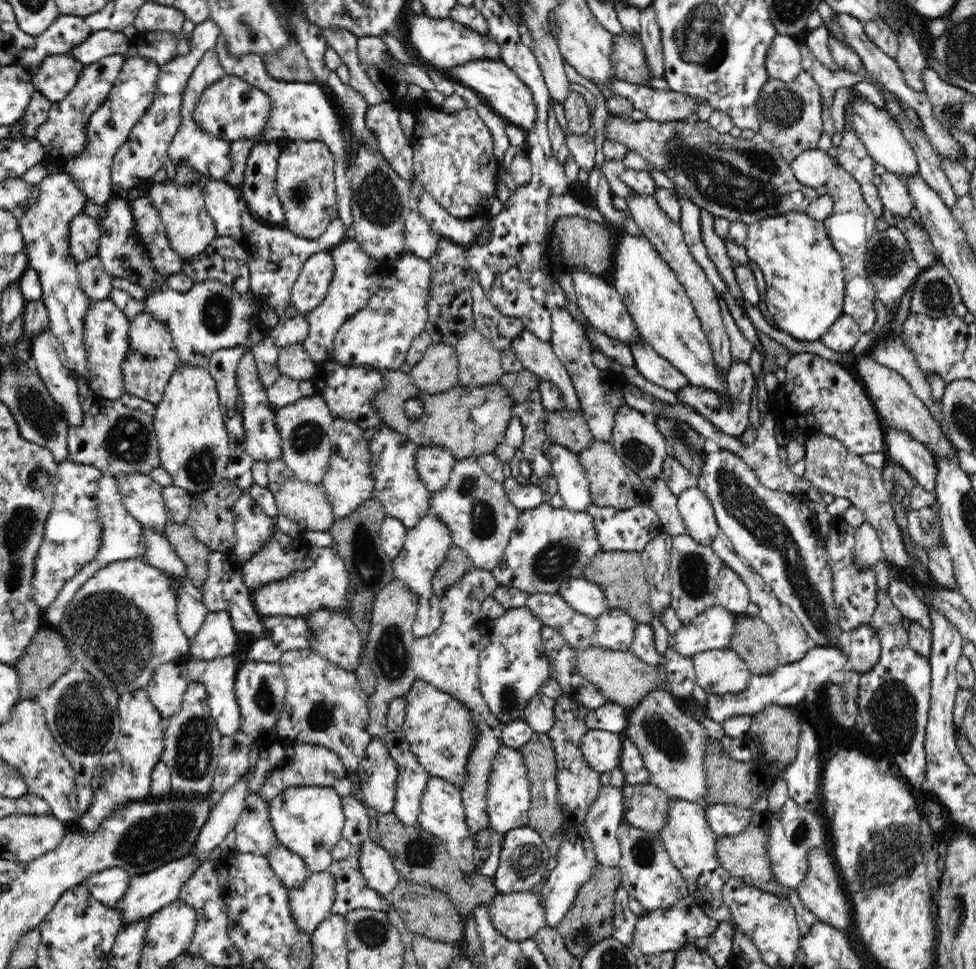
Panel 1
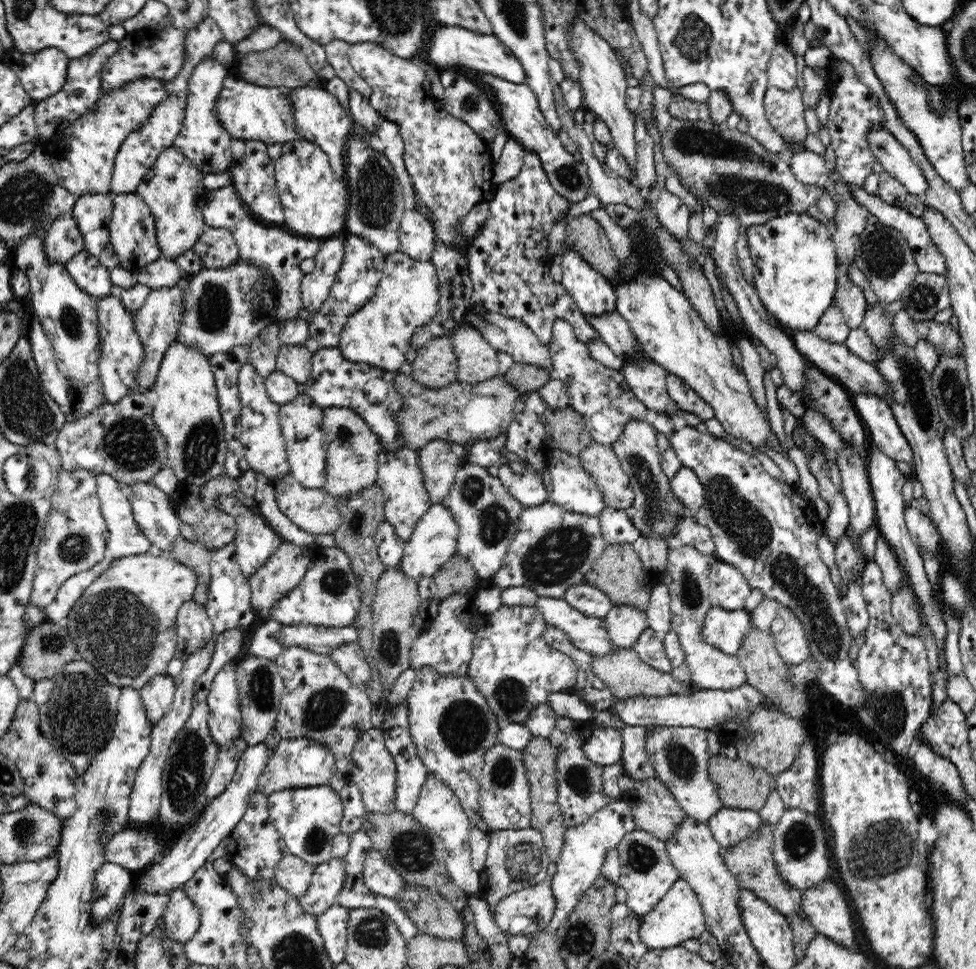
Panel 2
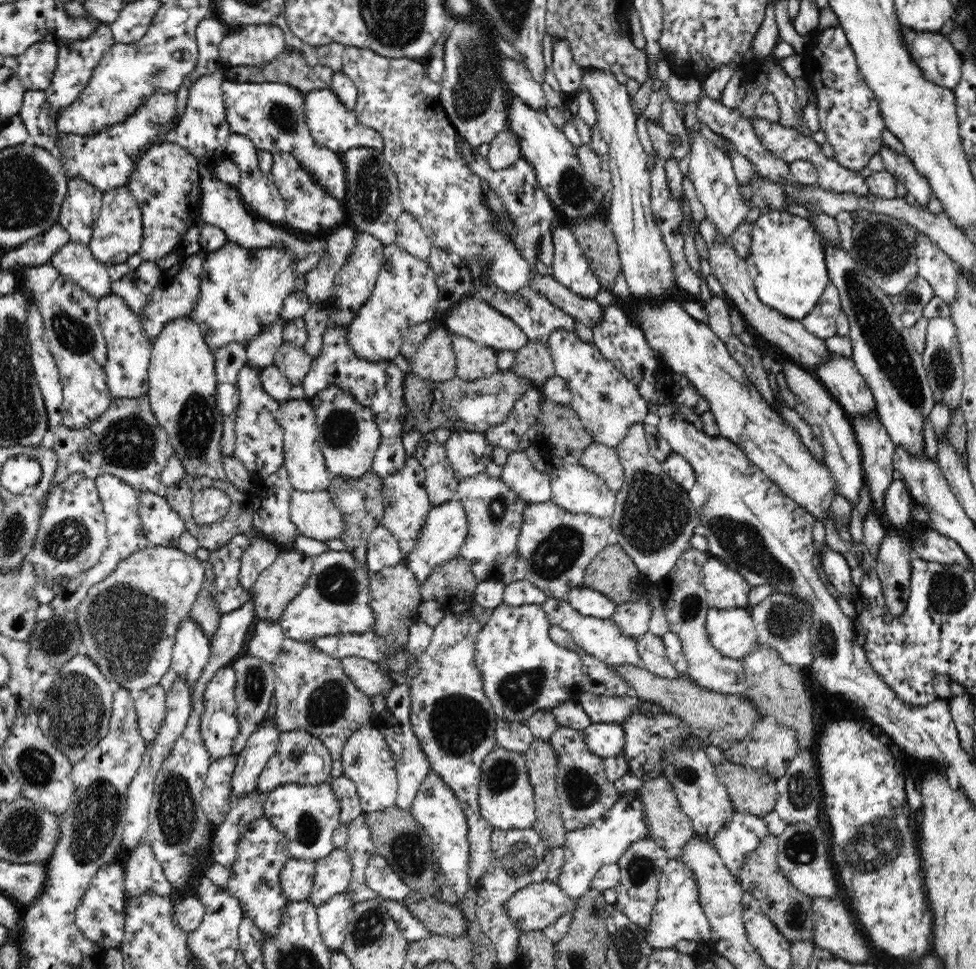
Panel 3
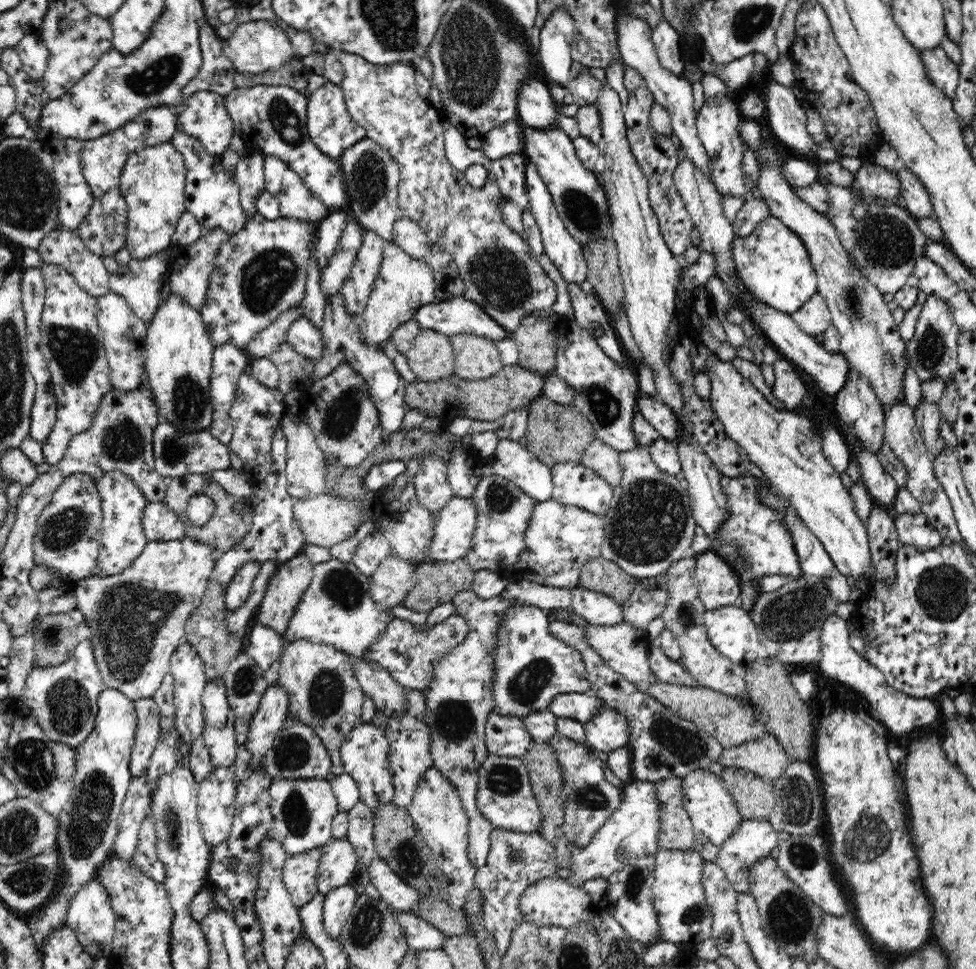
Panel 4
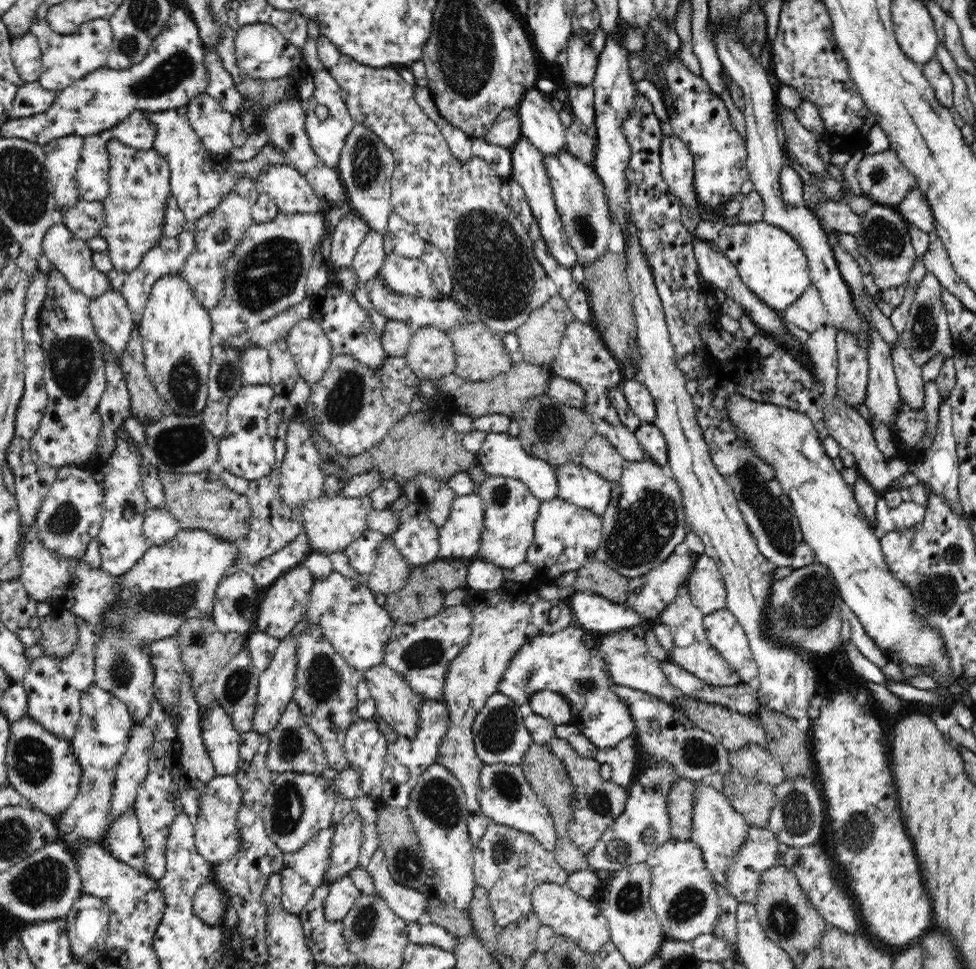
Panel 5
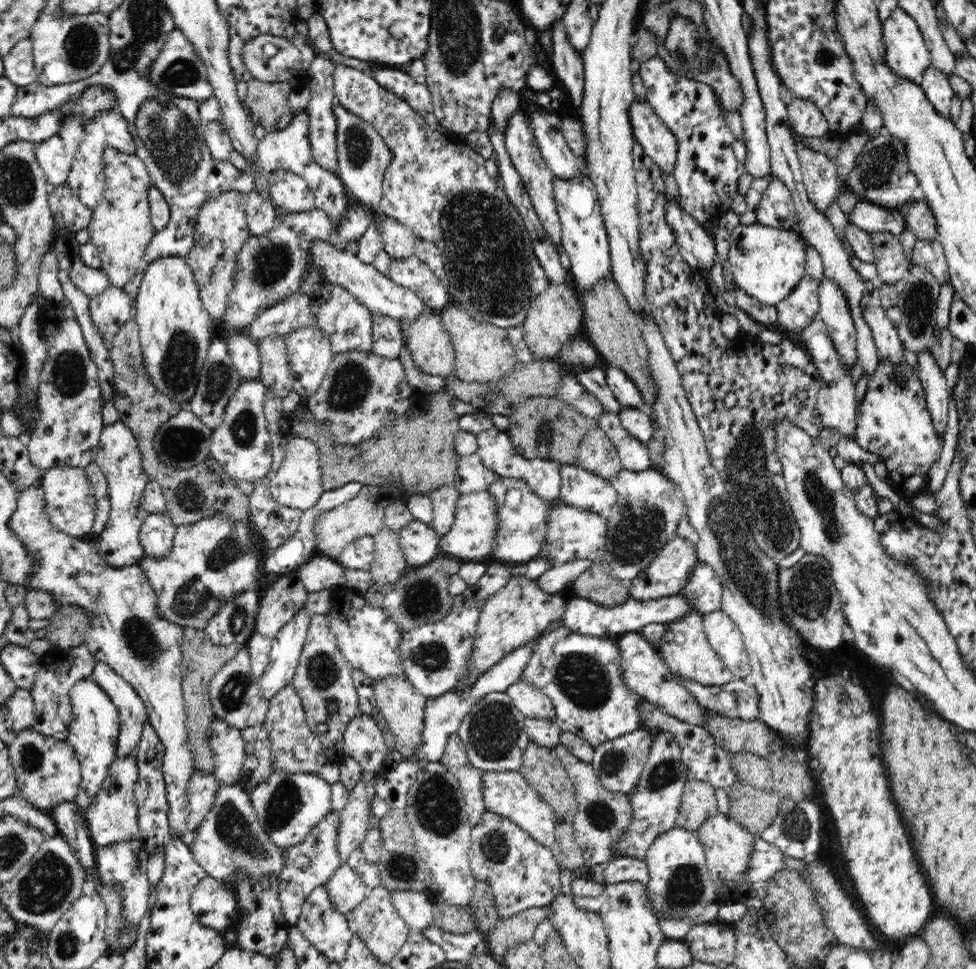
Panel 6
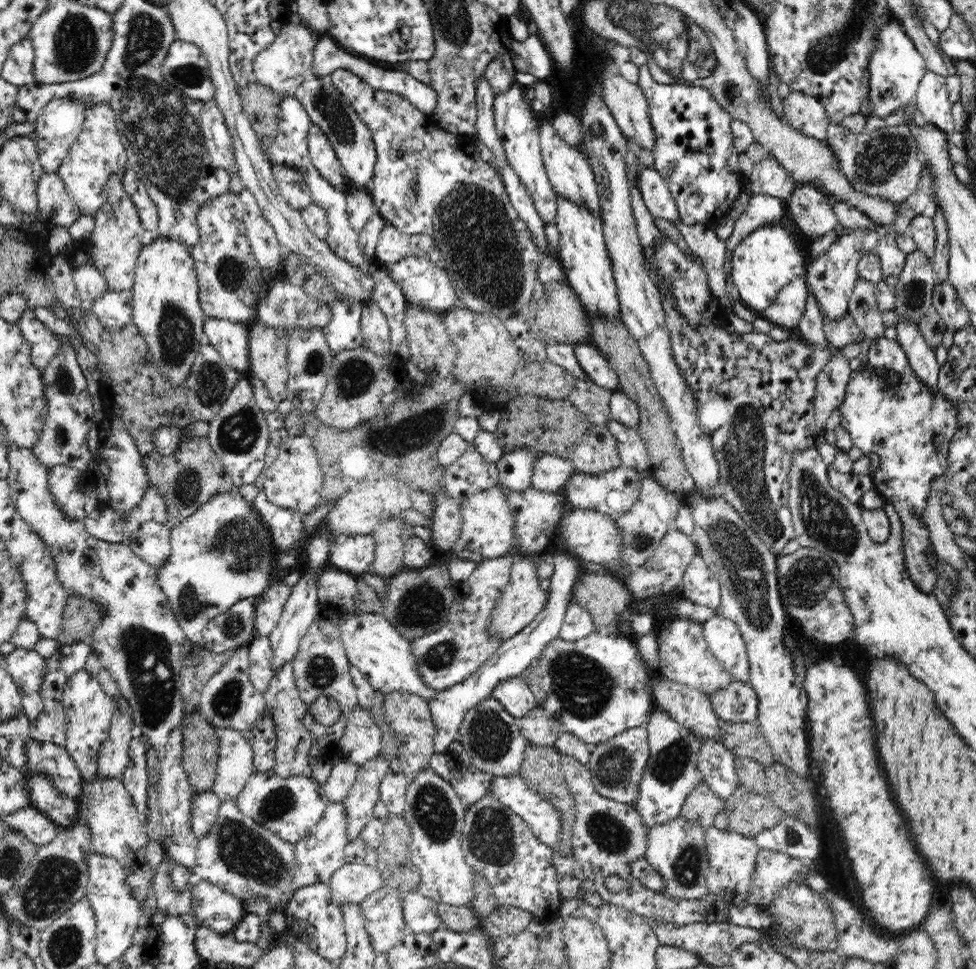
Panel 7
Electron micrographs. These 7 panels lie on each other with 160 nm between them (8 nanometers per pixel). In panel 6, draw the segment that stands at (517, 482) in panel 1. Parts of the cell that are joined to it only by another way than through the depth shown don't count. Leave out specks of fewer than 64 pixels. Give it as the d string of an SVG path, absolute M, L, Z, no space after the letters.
M490 428L476 435L478 456L484 466L499 474L500 477L522 479L540 498L556 503L561 491L561 464L552 459L532 458L527 459L517 454L510 443L505 431L500 432L496 428Z

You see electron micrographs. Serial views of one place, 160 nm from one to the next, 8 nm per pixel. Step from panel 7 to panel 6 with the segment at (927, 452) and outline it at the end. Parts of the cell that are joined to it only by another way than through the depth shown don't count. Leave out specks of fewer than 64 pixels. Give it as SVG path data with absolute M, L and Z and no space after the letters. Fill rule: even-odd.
M881 356L878 358L878 367L869 378L865 396L857 403L856 430L852 438L862 450L883 459L888 470L888 485L902 497L903 504L911 504L913 498L928 491L928 470L943 450L945 434L940 435L934 427L917 370L905 360L896 365ZM893 373L905 376L908 384L895 384L891 380Z

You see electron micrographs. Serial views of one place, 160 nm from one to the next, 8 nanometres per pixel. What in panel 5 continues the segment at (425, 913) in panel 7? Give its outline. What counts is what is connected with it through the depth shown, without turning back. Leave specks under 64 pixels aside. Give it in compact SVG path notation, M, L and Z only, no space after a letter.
M378 848L374 855L370 858L370 863L367 865L367 872L372 877L375 887L375 893L378 897L386 901L386 905L400 918L408 923L416 923L428 910L429 898L422 895L418 890L407 888L397 884L390 875L387 868L387 862L384 852Z

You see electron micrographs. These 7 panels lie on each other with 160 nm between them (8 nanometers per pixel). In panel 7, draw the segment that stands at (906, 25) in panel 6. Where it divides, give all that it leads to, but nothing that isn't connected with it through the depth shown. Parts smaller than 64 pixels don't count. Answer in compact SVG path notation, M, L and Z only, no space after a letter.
M892 19L880 30L877 43L874 44L874 52L871 53L870 64L867 65L868 81L865 94L868 109L866 120L886 118L894 114L899 108L908 106L916 100L918 84L926 74L927 66L918 49L914 47L905 29L898 21Z

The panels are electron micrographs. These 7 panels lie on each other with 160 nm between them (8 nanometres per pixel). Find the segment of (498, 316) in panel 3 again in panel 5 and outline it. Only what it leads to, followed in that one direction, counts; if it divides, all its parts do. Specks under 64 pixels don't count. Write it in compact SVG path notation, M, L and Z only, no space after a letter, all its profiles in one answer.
M376 272L376 274L374 274L368 282L364 282L364 284L369 290L369 300L374 310L388 319L397 319L398 321L405 321L407 323L413 322L419 326L435 325L443 331L452 328L452 326L456 326L456 324L466 322L464 312L458 308L456 305L457 302L450 297L429 298L408 296L407 294L394 292L386 286L379 272Z

